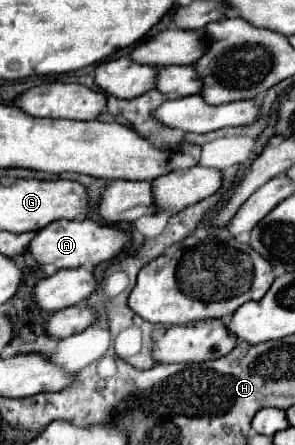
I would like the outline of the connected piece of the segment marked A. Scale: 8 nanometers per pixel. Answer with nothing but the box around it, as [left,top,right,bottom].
[26,219,130,269]

